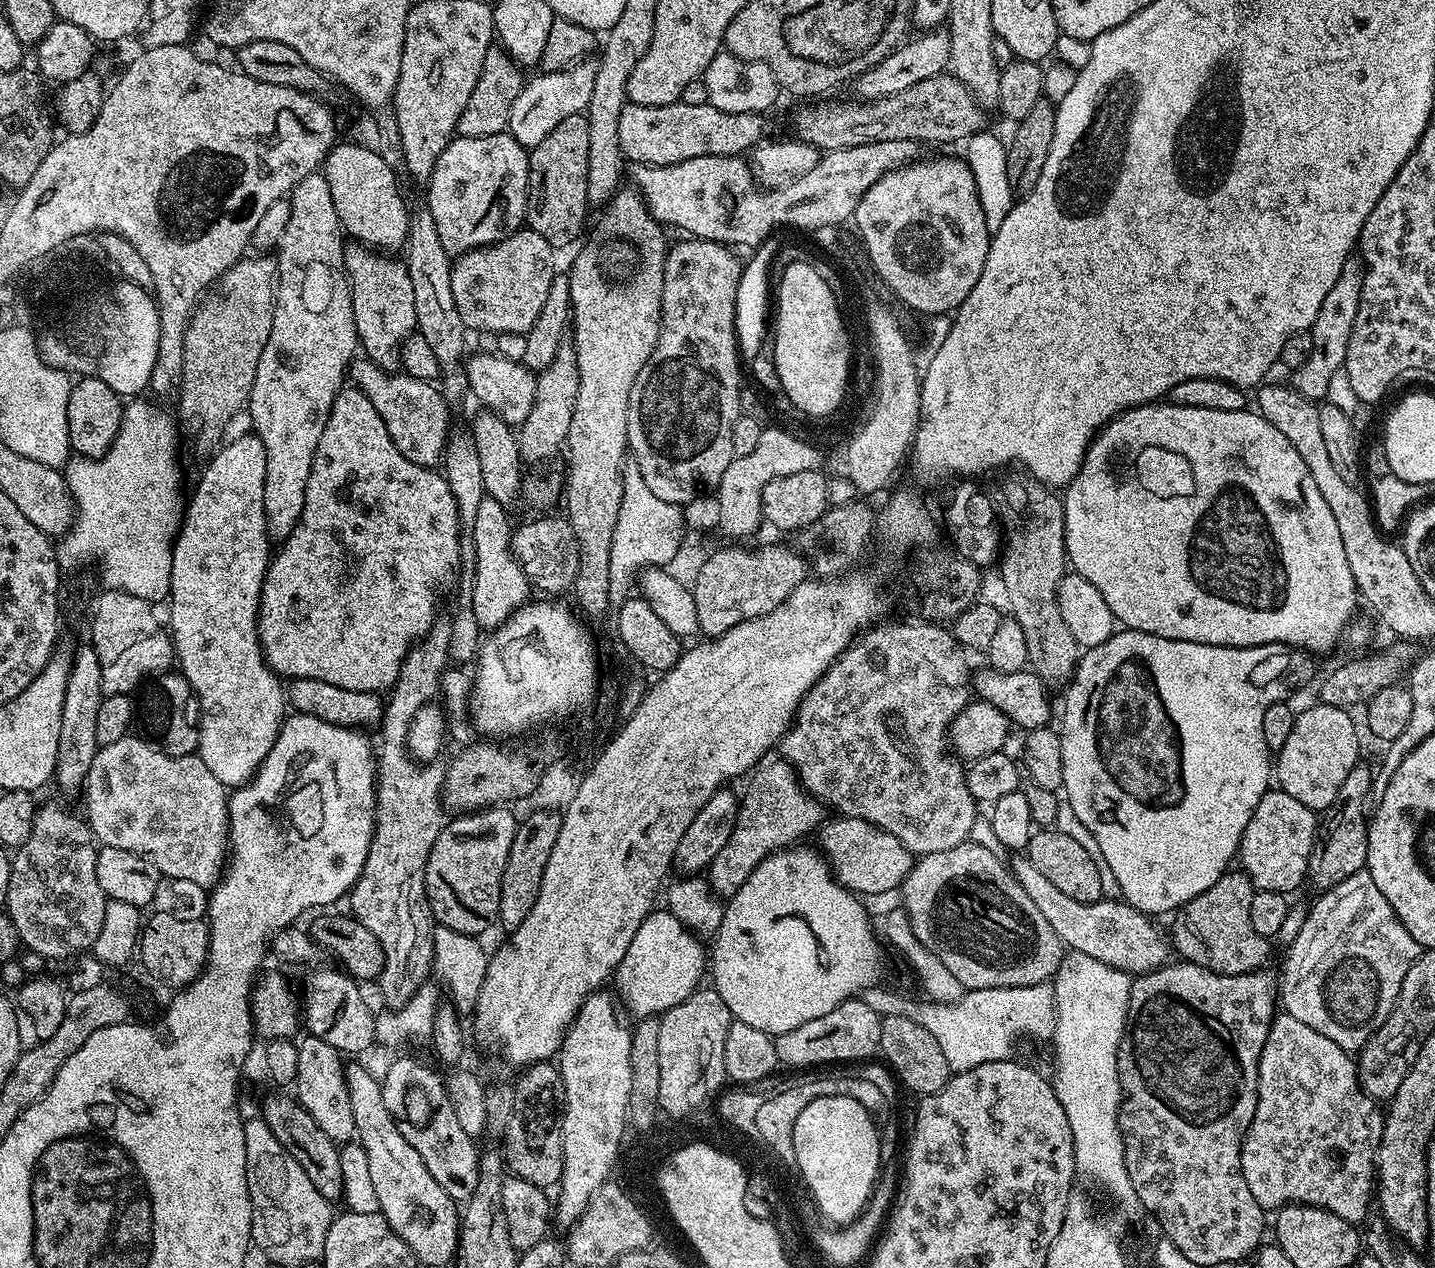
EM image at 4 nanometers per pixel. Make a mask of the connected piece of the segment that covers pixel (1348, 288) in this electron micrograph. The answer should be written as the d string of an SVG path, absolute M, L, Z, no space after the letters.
M1359 255L1349 256L1342 266L1342 274L1338 274L1338 282L1334 282L1330 294L1326 294L1326 299L1323 300L1318 310L1318 318L1314 318L1310 329L1314 342L1314 354L1310 354L1306 366L1297 368L1291 373L1292 380L1290 379L1291 387L1308 400L1323 401L1330 390L1330 378L1334 378L1334 374L1344 367L1346 346L1350 346L1350 330L1358 312L1363 277L1364 266Z

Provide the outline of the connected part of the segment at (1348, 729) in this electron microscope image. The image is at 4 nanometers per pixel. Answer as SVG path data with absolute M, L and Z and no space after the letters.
M1313 702L1309 708L1296 712L1294 730L1286 738L1286 746L1274 756L1274 780L1279 791L1298 798L1302 806L1313 812L1323 813L1338 798L1338 786L1350 775L1356 764L1361 763L1360 732L1352 721L1353 713L1347 708L1326 706Z

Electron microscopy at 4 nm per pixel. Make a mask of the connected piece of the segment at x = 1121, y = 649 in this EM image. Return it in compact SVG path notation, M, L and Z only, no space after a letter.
M1117 630L1109 640L1102 642L1102 646L1089 648L1081 655L1066 688L1068 693L1064 696L1064 721L1058 724L1062 742L1062 792L1067 807L1069 804L1076 815L1076 824L1090 830L1098 842L1111 873L1118 878L1122 897L1131 908L1145 914L1175 913L1176 909L1202 894L1202 890L1210 890L1210 886L1214 886L1214 882L1218 882L1218 878L1229 871L1231 864L1228 863L1231 860L1233 863L1240 851L1240 839L1246 830L1246 822L1250 822L1254 806L1258 806L1262 794L1270 788L1270 753L1266 738L1262 738L1262 717L1266 715L1266 710L1270 710L1270 706L1287 701L1291 692L1298 691L1315 674L1312 660L1313 657L1304 649L1291 648L1288 644L1227 648L1158 638L1158 634L1131 630Z

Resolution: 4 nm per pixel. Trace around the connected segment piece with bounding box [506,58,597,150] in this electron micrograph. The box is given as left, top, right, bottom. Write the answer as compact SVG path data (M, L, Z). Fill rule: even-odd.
M589 58L575 64L561 72L541 71L527 81L524 89L514 98L514 106L510 106L510 118L508 119L507 133L514 137L526 150L537 148L538 145L558 126L558 122L571 116L581 115L587 109L590 102L590 94L594 94L594 76L596 74L597 61Z

